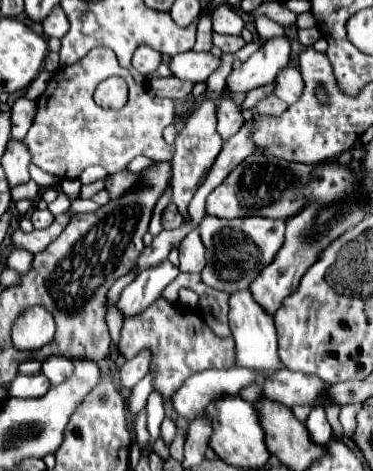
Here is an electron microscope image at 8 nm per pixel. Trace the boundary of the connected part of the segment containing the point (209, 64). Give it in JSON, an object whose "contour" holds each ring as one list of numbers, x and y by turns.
{"contour":[[184,52,184,54,176,54,170,60,170,68,172,74,180,80,190,80,190,82,206,82,208,76,212,72,216,72,220,68,222,60,210,52]]}

